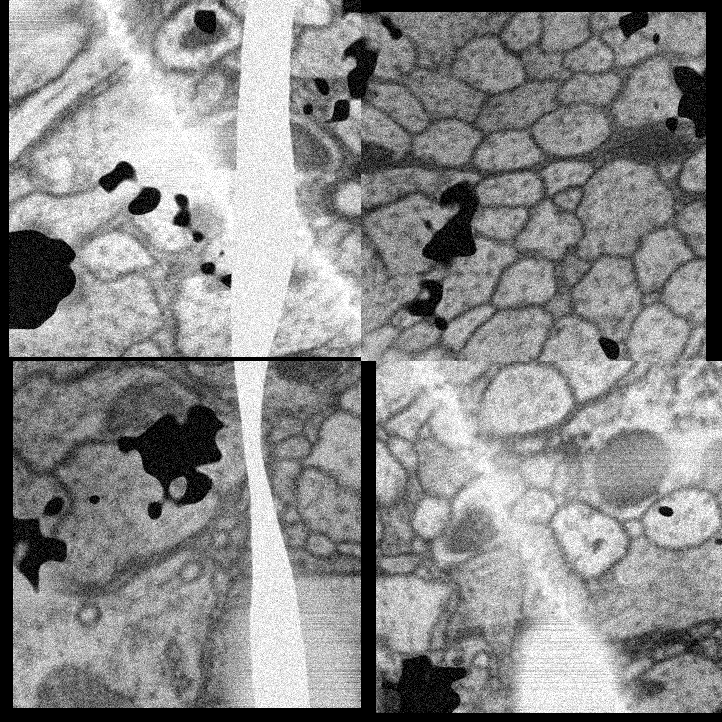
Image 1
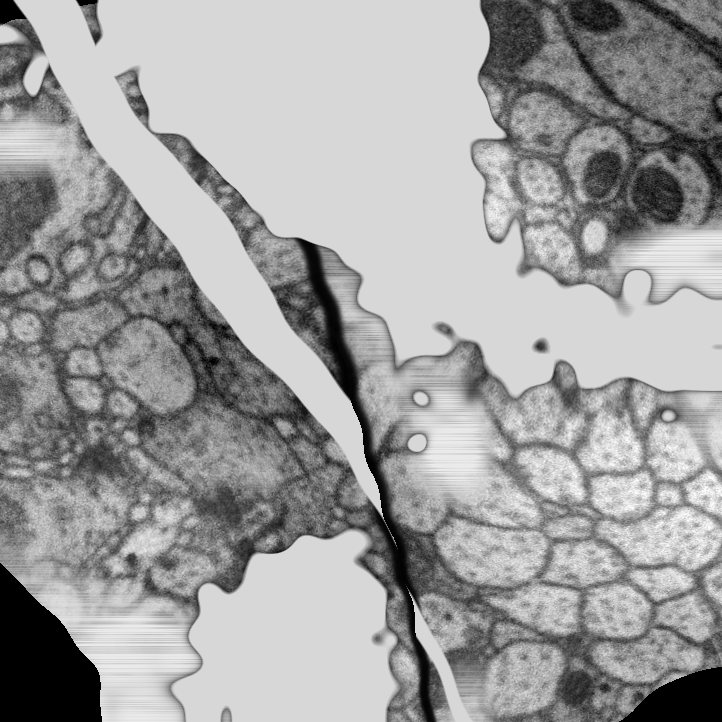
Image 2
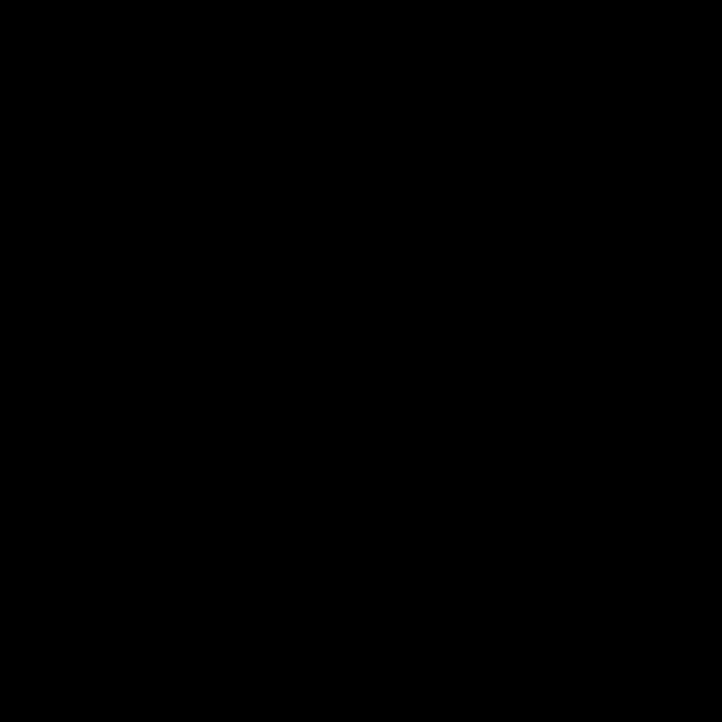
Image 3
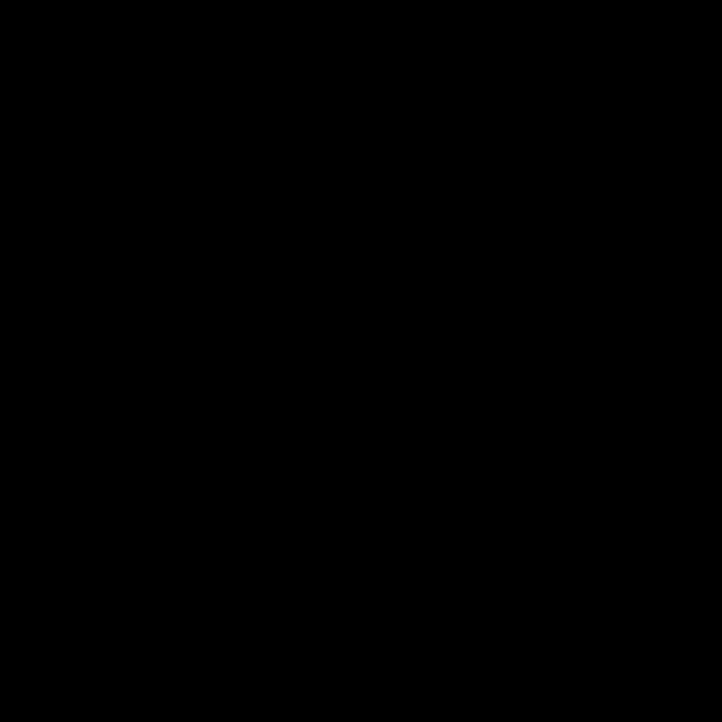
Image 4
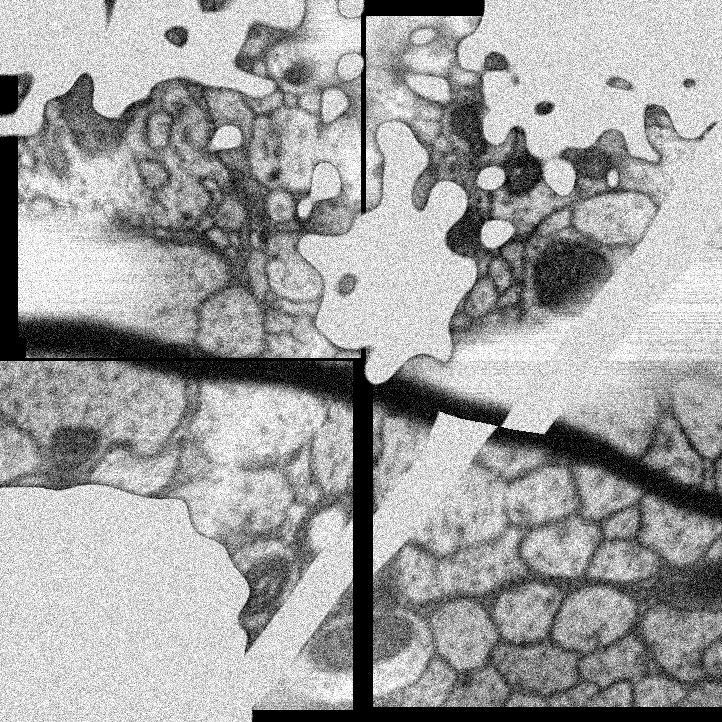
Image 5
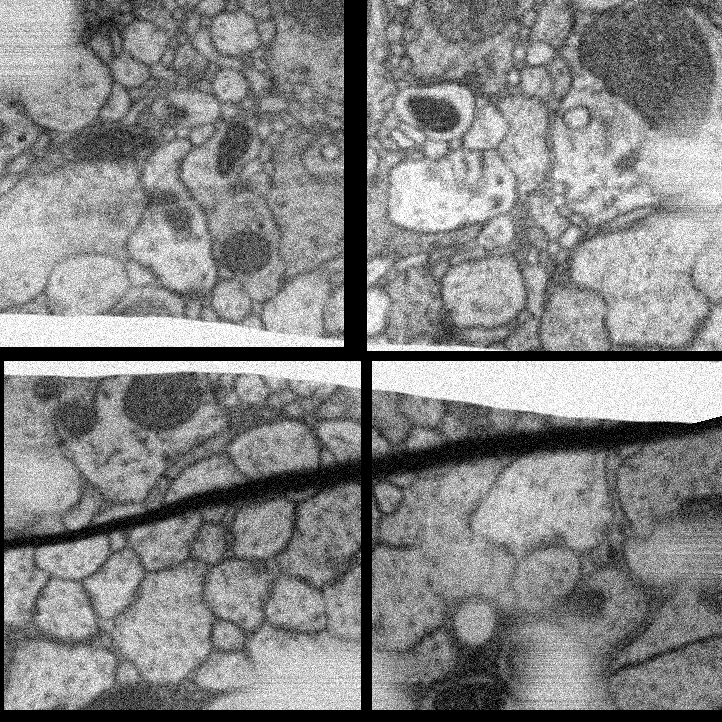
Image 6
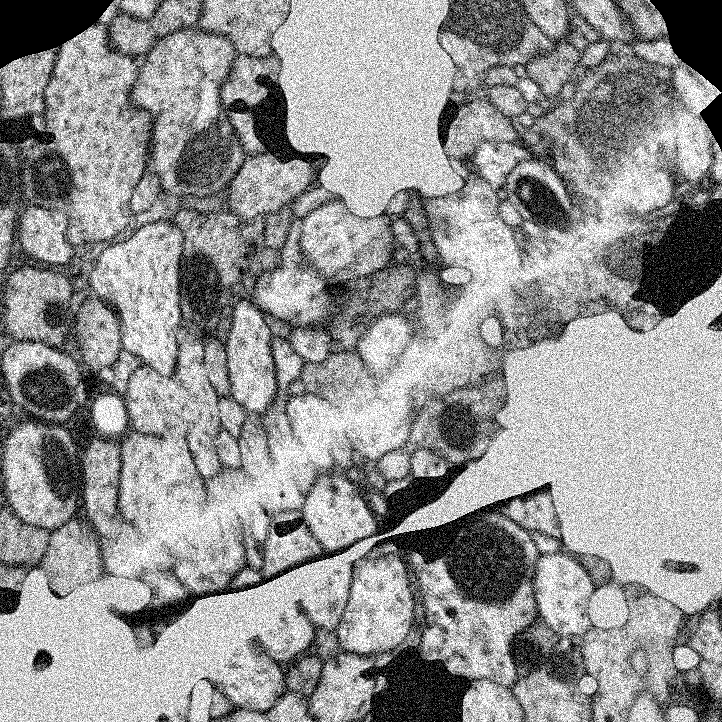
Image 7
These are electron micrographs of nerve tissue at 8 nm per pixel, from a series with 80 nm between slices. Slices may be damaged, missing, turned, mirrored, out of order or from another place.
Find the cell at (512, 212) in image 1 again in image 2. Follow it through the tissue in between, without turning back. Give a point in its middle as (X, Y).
(615, 448)

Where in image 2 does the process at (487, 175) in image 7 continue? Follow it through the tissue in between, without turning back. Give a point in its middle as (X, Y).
(82, 361)

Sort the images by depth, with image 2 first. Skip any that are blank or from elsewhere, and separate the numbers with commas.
2, 5, 6, 7, 1

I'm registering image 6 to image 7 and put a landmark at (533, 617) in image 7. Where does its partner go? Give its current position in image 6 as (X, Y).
(98, 388)

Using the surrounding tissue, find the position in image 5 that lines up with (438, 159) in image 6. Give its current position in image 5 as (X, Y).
(311, 116)

